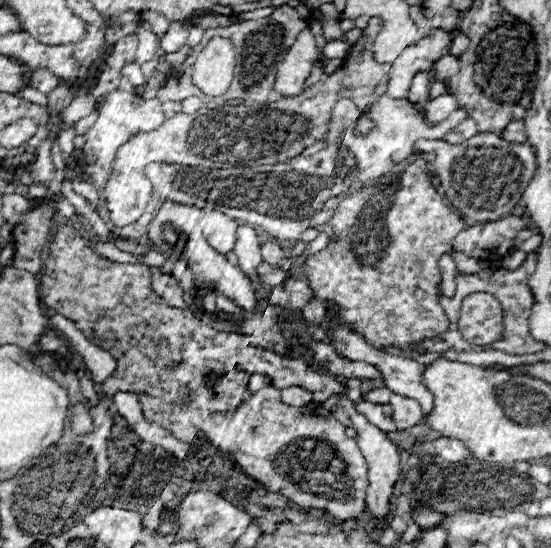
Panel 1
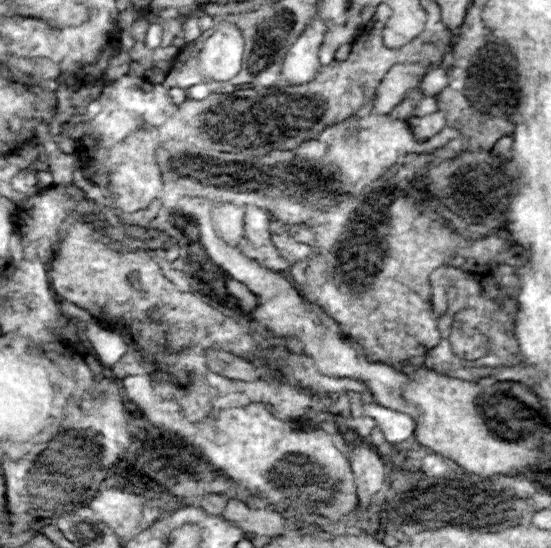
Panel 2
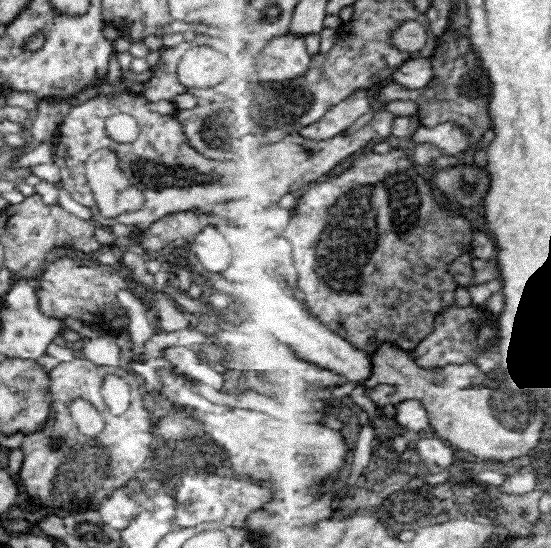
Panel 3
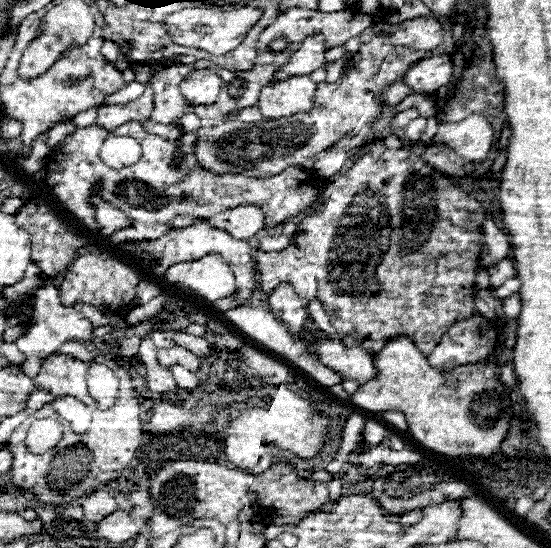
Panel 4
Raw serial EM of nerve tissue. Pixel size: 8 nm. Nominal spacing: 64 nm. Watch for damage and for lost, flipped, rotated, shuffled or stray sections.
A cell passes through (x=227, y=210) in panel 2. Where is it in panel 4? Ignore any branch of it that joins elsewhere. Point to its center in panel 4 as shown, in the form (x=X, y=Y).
(x=211, y=275)

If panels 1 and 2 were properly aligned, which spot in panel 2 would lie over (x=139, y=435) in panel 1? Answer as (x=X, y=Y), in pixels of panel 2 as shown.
(x=148, y=420)

